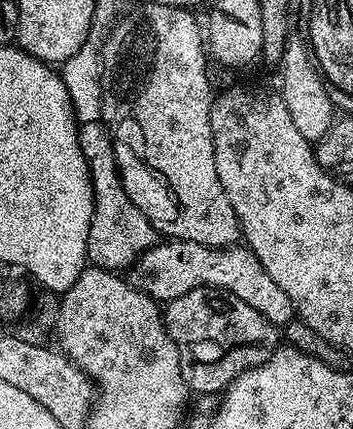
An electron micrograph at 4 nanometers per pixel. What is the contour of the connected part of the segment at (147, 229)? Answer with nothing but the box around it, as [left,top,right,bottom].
[78,122,160,271]

